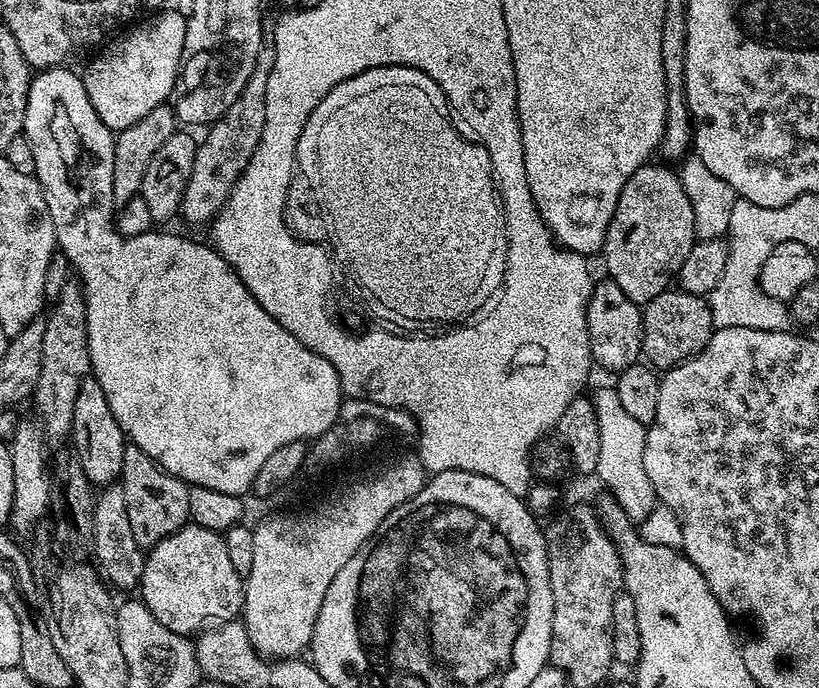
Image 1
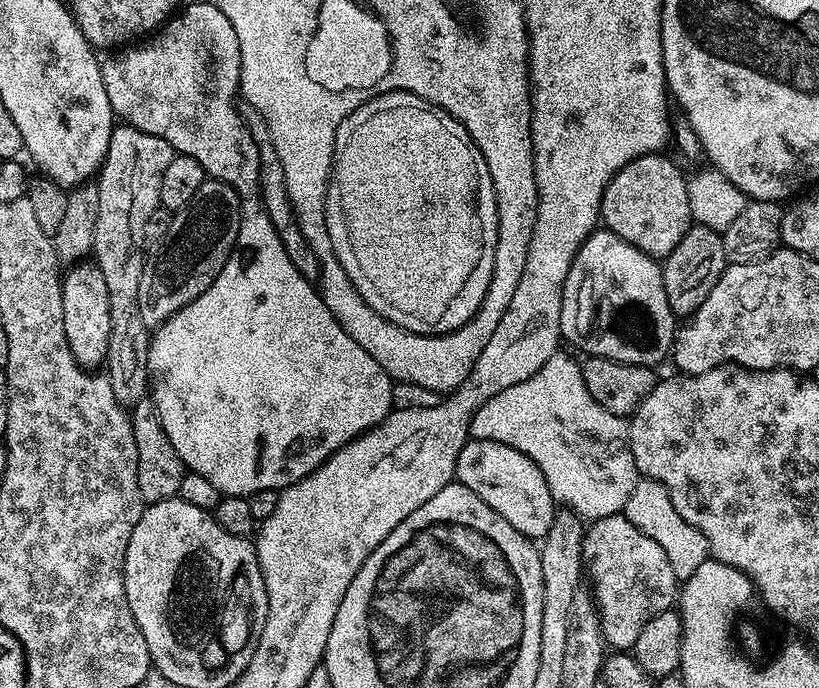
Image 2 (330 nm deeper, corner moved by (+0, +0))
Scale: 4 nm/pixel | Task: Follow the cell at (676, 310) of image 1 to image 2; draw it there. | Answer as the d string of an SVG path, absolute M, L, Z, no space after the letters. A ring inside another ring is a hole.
M693 223L686 234L682 234L682 242L678 242L678 246L674 246L674 250L670 250L670 254L662 260L664 289L674 315L687 318L698 310L698 306L702 306L702 302L706 302L710 290L714 290L714 282L718 282L725 270L726 261L721 233L709 226Z

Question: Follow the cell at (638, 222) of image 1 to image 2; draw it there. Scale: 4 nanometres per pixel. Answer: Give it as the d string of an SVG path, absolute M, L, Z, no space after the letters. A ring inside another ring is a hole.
M664 154L643 156L622 166L622 170L618 170L606 186L600 207L600 218L607 231L618 234L618 238L630 242L630 246L657 258L668 256L670 250L674 250L674 246L682 242L682 234L686 234L686 230L694 223L690 212L690 199L687 198L686 176L680 173L680 168L674 161L667 160L666 157Z

